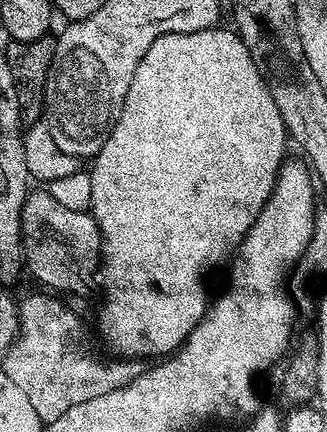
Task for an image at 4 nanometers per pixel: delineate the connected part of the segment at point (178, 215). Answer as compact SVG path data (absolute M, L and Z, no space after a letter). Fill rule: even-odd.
M216 26L196 32L166 32L161 38L157 38L157 42L153 42L153 46L149 46L149 50L145 50L145 58L141 58L137 74L133 74L133 82L129 82L129 94L125 94L125 106L121 110L119 121L115 123L105 146L101 146L101 150L93 157L92 164L95 165L90 165L89 168L93 182L93 198L89 211L95 217L103 239L101 284L103 280L103 292L107 295L107 301L99 308L99 332L103 335L104 342L115 348L114 355L119 358L166 358L182 348L209 307L203 275L218 264L226 265L238 252L257 214L261 214L265 202L271 196L279 170L288 155L287 127L277 110L277 102L273 102L273 94L267 89L267 81L257 70L238 31L223 27Z

